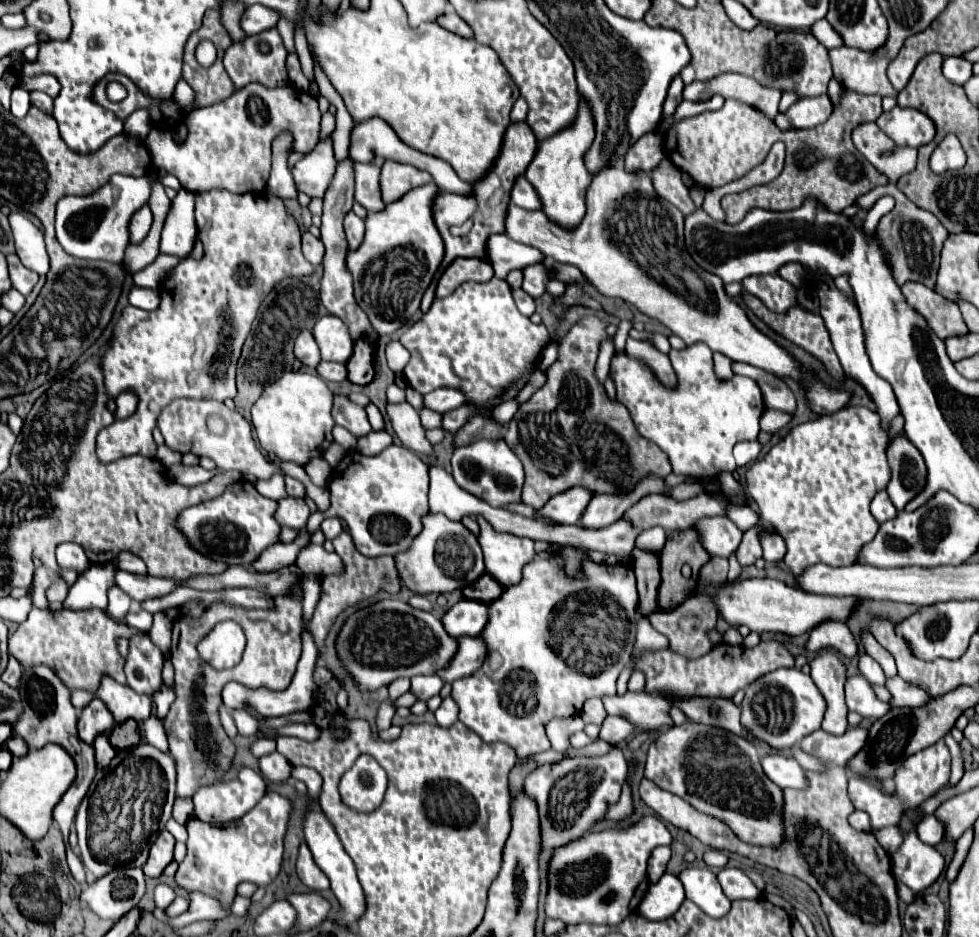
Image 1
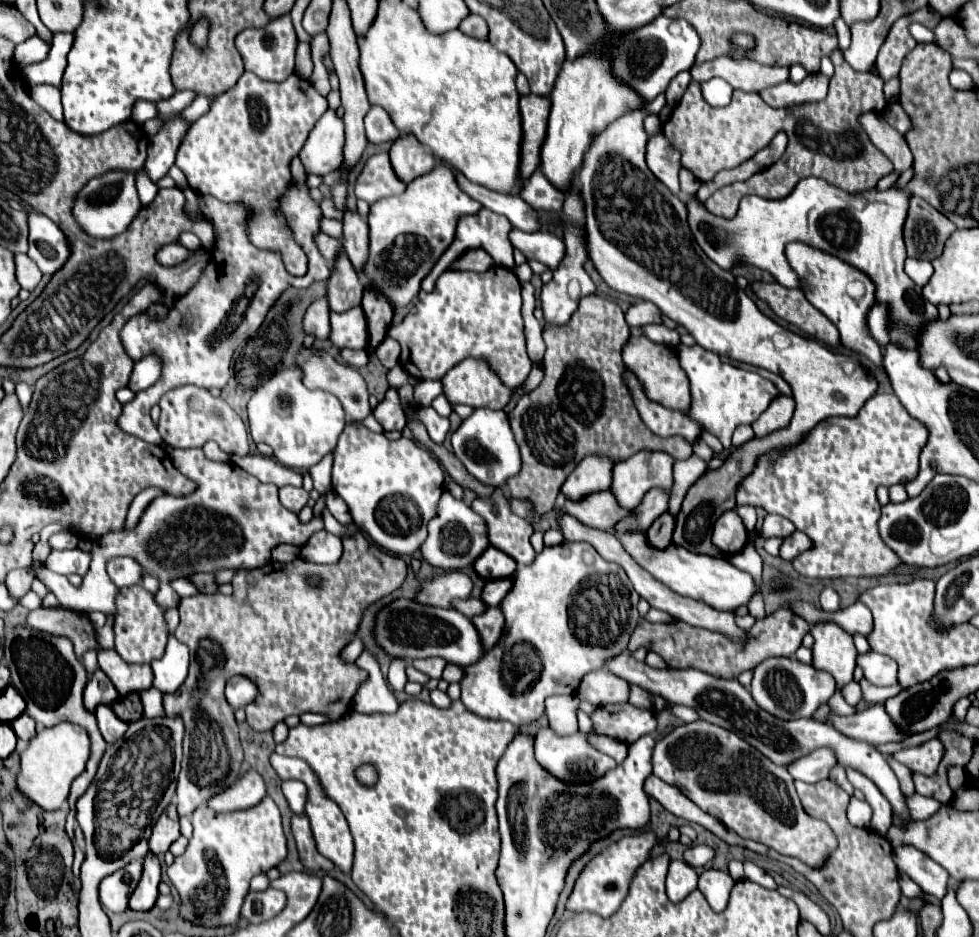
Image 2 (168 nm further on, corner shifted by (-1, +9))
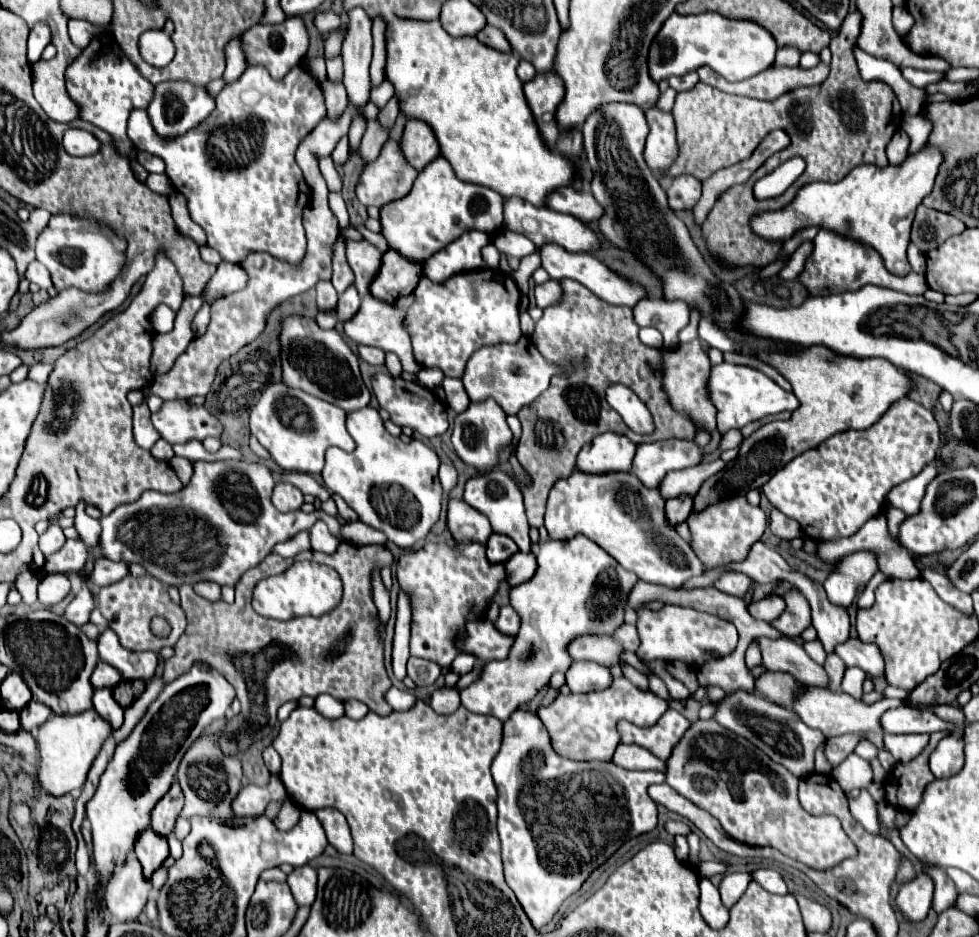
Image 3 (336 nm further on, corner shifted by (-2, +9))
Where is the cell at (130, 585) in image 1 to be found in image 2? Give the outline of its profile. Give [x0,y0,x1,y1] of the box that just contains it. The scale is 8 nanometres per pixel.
[107,557,143,589]

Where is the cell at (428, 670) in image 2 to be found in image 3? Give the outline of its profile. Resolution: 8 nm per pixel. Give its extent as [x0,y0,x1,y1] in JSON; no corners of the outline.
[396,543,506,667]

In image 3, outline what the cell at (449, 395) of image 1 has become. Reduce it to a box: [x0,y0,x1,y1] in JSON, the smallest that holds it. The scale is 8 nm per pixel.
[462,335,574,415]

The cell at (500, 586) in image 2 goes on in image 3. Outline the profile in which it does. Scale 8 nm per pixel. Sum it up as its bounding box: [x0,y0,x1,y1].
[506,551,538,585]

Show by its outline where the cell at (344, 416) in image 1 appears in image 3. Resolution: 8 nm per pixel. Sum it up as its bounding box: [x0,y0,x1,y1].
[280,315,370,413]

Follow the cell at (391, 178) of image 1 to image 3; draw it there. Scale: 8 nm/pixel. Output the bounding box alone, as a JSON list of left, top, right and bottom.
[402,119,440,171]

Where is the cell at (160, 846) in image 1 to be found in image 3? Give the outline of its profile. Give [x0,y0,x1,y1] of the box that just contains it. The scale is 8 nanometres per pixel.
[150,781,184,835]

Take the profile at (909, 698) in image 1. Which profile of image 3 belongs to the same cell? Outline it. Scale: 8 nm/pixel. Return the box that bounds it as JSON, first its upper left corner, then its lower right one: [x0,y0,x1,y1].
[834,639,884,677]

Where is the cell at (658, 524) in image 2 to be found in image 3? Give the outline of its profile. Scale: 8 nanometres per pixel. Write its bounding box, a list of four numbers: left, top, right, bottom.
[666,495,692,525]

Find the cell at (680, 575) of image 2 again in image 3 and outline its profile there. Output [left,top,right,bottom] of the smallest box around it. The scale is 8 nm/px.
[544,469,704,589]

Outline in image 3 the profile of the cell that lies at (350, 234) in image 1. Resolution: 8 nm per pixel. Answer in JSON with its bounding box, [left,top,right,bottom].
[346,241,382,297]

